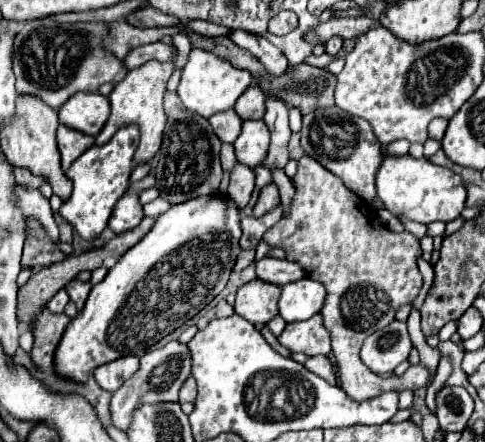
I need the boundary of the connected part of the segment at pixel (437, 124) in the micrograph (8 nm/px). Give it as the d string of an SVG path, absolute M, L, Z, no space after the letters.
M442 117L432 119L432 123L428 125L428 135L434 137L434 139L442 139L446 127L448 127L448 119L442 119Z

